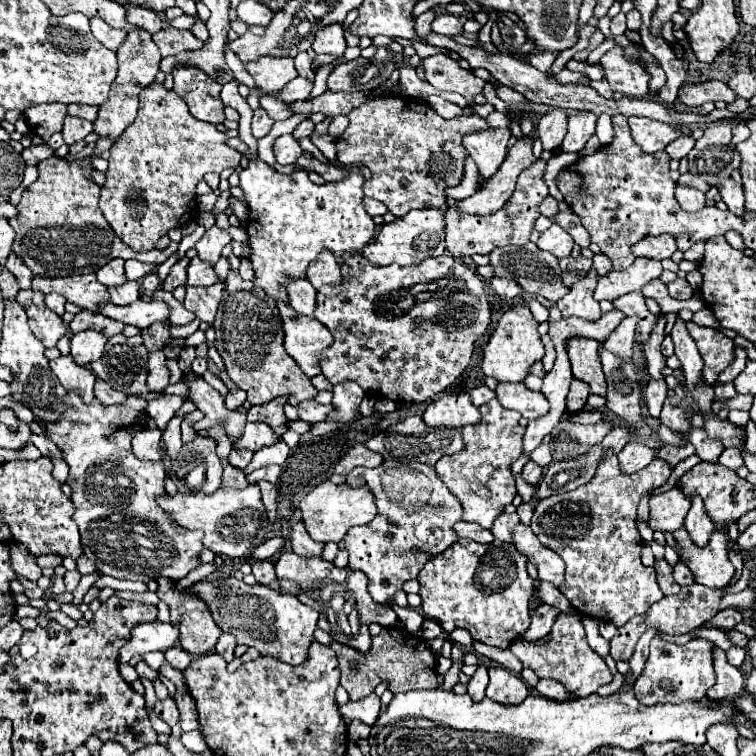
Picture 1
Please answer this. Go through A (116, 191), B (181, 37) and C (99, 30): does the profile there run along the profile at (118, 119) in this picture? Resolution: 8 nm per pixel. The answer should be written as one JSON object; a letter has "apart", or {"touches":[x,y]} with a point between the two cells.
{"A":{"touches":[137,110]},"B":{"touches":[156,46]},"C":{"touches":[123,42]}}

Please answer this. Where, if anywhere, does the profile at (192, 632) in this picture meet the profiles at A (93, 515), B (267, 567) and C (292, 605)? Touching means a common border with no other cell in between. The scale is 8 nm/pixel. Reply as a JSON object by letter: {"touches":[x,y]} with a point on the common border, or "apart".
{"A":{"touches":[166,577]},"B":"apart","C":{"touches":[208,608]}}

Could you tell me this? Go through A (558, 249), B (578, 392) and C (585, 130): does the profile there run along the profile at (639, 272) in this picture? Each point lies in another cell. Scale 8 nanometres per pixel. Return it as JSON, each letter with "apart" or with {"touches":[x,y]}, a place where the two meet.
{"A":"apart","B":"apart","C":"apart"}

